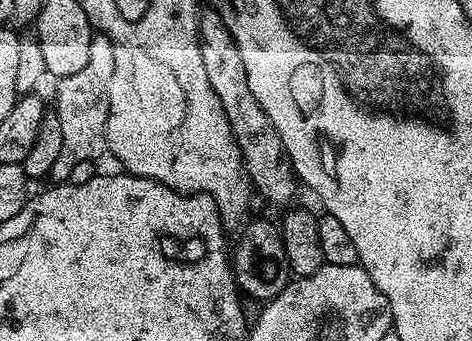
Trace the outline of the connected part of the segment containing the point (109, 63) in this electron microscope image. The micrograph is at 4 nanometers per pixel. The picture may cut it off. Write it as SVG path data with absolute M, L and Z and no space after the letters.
M97 35L91 43L87 64L75 71L75 75L67 75L56 82L55 112L59 119L59 127L63 127L63 151L59 151L59 159L55 159L55 167L51 174L54 182L68 182L71 167L84 161L96 162L97 156L106 152L105 128L109 114L111 75L115 75L115 47L109 36Z

